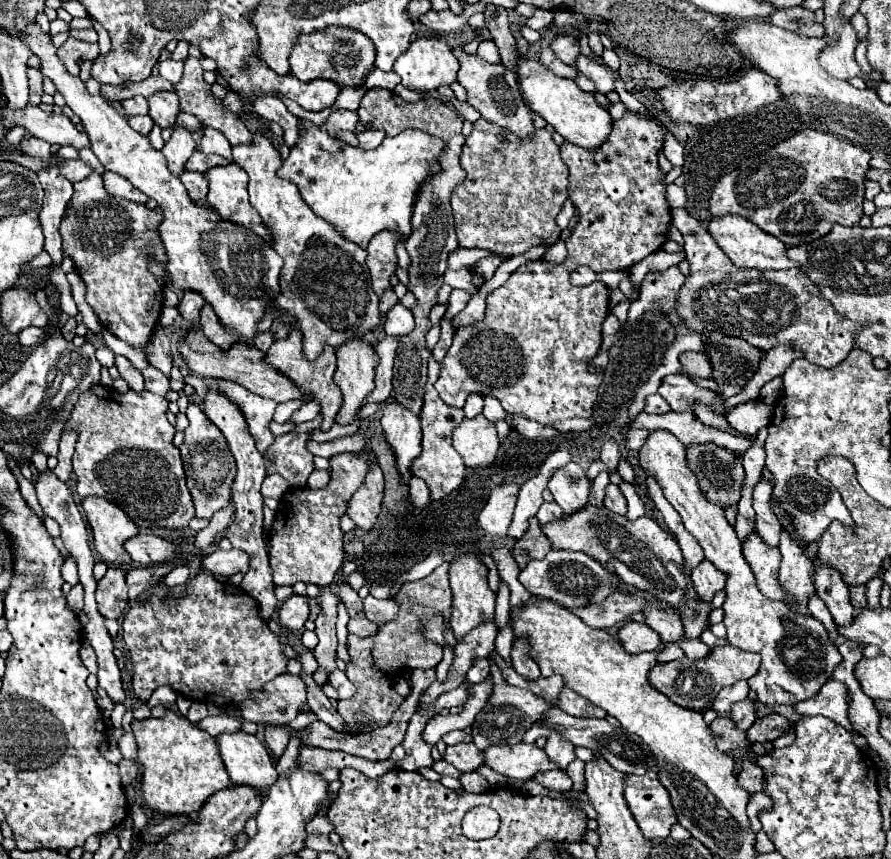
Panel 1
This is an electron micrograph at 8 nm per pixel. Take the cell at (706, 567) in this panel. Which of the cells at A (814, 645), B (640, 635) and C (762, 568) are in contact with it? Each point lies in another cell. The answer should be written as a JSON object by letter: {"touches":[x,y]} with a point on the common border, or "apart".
{"A":{"touches":[718,570]},"B":"apart","C":"apart"}

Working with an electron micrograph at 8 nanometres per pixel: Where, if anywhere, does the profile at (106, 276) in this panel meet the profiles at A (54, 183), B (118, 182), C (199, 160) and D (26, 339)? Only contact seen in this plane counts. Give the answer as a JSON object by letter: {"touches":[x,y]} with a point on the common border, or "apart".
{"A":{"touches":[61,220]},"B":{"touches":[118,196]},"C":"apart","D":"apart"}

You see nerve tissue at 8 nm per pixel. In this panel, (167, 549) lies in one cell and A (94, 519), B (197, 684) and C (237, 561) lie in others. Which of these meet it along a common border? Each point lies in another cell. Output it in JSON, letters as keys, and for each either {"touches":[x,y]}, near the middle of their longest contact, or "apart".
{"A":{"touches":[125,550]},"B":{"touches":[153,564]},"C":"apart"}

